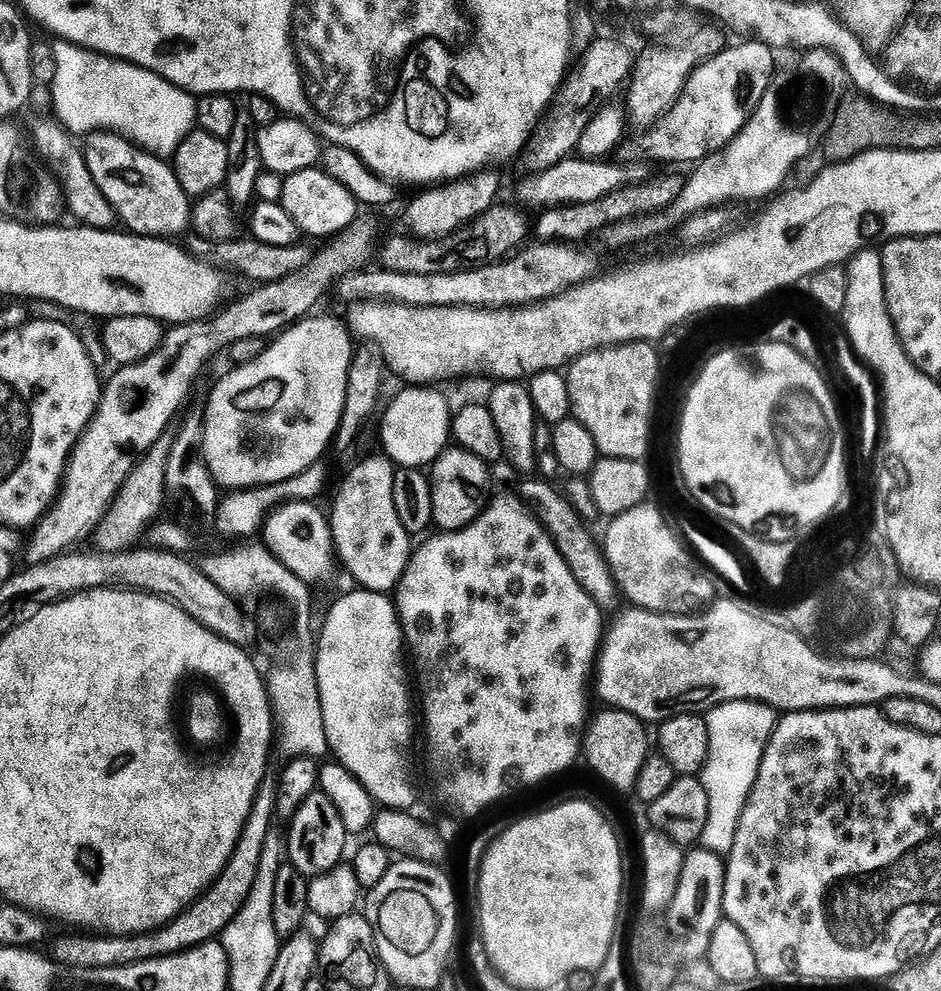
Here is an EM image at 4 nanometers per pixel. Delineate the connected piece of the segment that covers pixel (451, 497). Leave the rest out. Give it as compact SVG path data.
M449 446L445 448L444 453L438 457L435 464L431 465L430 479L432 481L432 522L440 532L457 532L458 530L462 530L466 526L473 524L475 520L484 513L484 509L487 508L490 499L490 493L488 493L488 491L492 488L492 480L488 477L488 472L490 472L489 465L485 464L484 461L480 460L474 454L470 454L468 449L459 446Z

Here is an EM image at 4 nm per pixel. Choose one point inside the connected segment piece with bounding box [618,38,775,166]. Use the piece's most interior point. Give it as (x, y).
(719, 97)

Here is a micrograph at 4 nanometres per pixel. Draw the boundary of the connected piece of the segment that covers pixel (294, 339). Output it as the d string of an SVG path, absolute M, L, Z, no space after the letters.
M305 318L292 325L291 328L279 333L267 345L265 352L249 364L241 364L233 367L233 372L228 372L212 388L212 393L208 396L208 405L202 413L203 421L203 441L202 441L202 459L209 474L221 489L224 490L243 490L245 488L260 488L263 484L277 484L283 480L294 478L302 474L312 464L321 459L320 456L332 444L332 439L337 439L340 431L340 419L344 413L344 403L346 402L346 382L348 381L348 371L352 365L354 355L353 337L350 335L347 327L336 320L312 320Z

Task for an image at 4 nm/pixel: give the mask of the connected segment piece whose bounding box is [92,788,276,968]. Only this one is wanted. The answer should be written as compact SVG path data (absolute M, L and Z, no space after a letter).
M268 788L261 789L256 795L254 806L239 842L234 846L226 866L220 871L220 877L208 887L208 891L194 904L189 904L171 924L155 931L143 932L140 936L105 936L92 934L92 944L100 944L104 952L104 962L98 960L98 968L121 968L127 964L136 964L140 960L153 960L159 956L173 956L179 952L189 952L211 940L220 938L242 910L246 898L253 889L257 877L258 864L262 857L262 846L270 838L272 818L276 816L276 792Z

